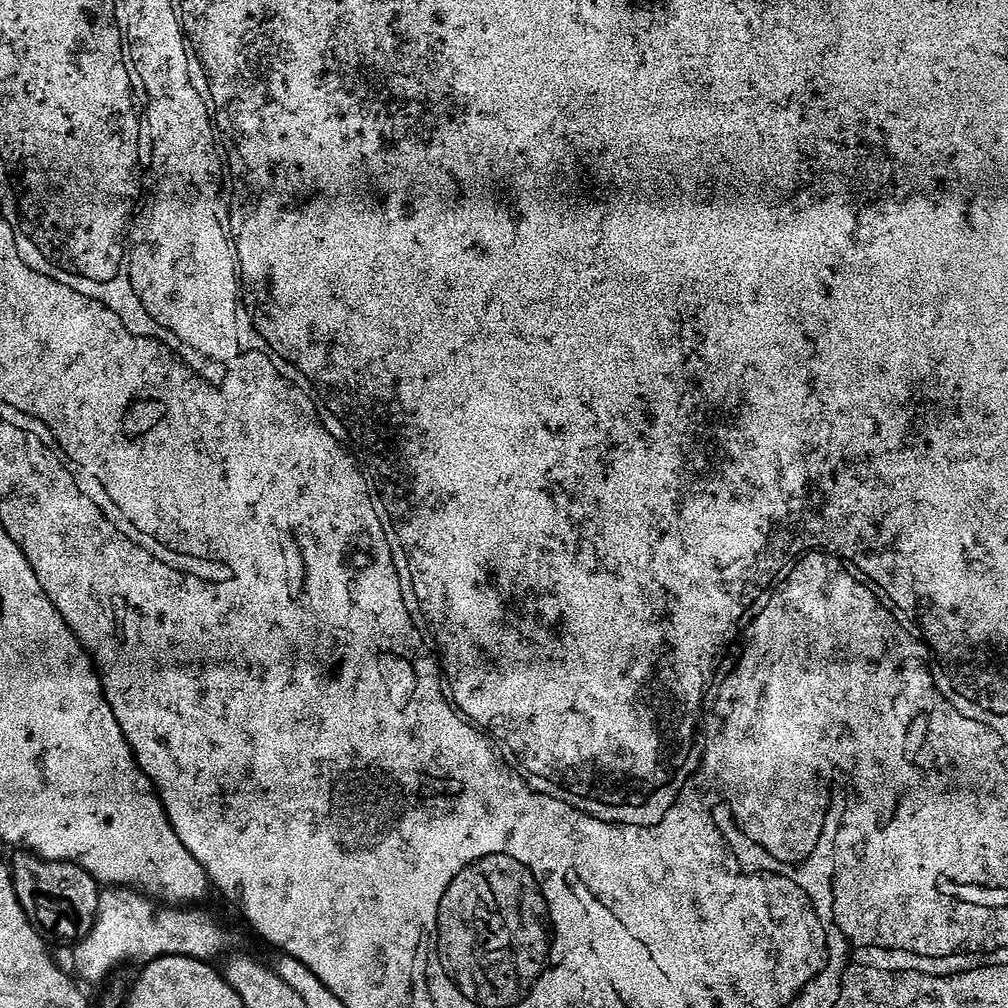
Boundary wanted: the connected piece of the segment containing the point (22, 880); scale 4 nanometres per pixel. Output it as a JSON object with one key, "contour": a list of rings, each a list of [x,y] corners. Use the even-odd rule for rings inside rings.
{"contour":[[[20,850],[15,854],[17,856],[11,857],[10,860],[12,879],[16,882],[16,893],[28,919],[49,941],[57,940],[60,944],[75,946],[85,940],[92,933],[92,928],[95,927],[96,920],[100,917],[102,888],[97,880],[85,868],[80,868],[76,864],[43,860],[27,850]]]}

